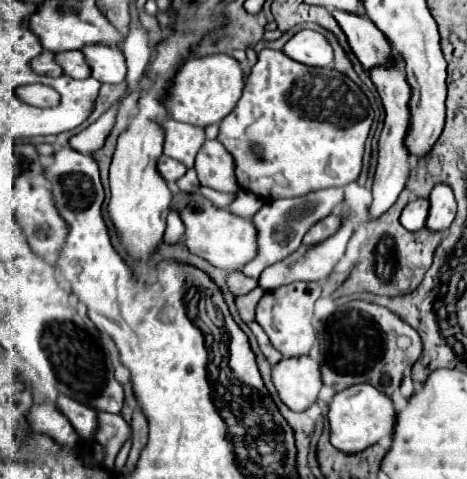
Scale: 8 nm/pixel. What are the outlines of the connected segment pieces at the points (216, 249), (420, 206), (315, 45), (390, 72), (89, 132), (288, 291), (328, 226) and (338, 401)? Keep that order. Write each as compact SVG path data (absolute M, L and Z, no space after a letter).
M199 191L195 193L179 193L171 201L171 211L177 211L183 225L185 225L185 245L193 255L203 257L211 265L231 271L241 269L251 257L257 253L255 245L255 227L249 219L243 219L239 215L233 215L227 209L215 207L207 197L203 197Z
M415 199L405 205L401 213L401 225L409 231L419 231L425 227L429 215L429 199Z
M303 29L295 33L283 47L283 53L299 63L311 67L331 67L333 65L333 49L329 41L317 33Z
M395 55L397 63L395 65L387 65L387 67L375 67L369 71L369 77L373 81L373 85L377 87L379 91L379 97L383 101L383 107L385 107L385 127L383 127L383 133L381 133L381 139L379 139L379 165L377 165L377 171L375 171L375 177L373 177L373 203L367 211L367 219L373 221L377 217L381 217L399 197L401 189L405 187L405 181L407 181L407 175L409 175L409 153L403 145L403 139L405 139L405 133L407 133L407 127L409 127L409 107L407 107L407 101L409 101L409 85L405 81L405 73L403 73L403 59L399 55Z
M117 103L107 113L103 113L95 123L91 123L87 129L73 135L69 139L69 145L81 153L93 153L93 151L101 149L105 143L105 137L109 135L111 127L115 123L115 111L117 111Z
M289 283L277 289L267 291L257 307L255 307L255 321L263 327L267 333L271 345L283 355L283 357L297 357L307 355L311 345L315 343L315 329L313 329L313 305L321 295L319 283Z
M329 215L329 217L317 221L317 223L305 233L303 243L315 245L315 243L327 239L327 237L331 237L331 235L339 229L339 225L341 225L341 217L339 217L339 215Z
M351 385L349 389L339 391L331 403L329 403L329 441L333 447L345 453L359 453L367 449L367 445L373 445L385 435L391 435L393 429L393 419L395 419L395 409L393 403L387 395L379 393L373 389L373 385Z

